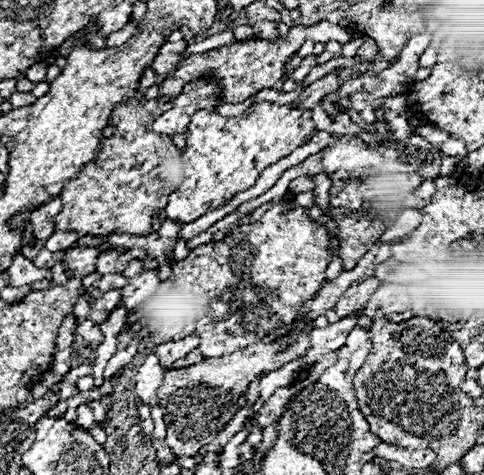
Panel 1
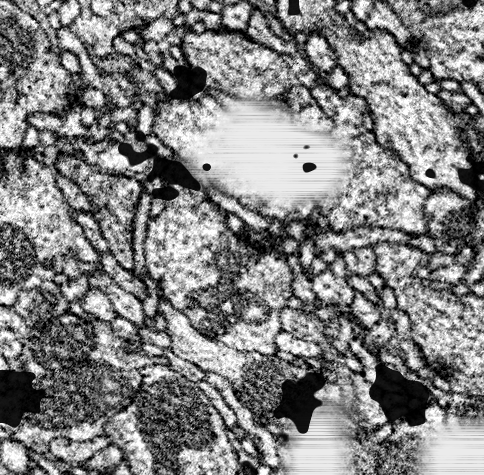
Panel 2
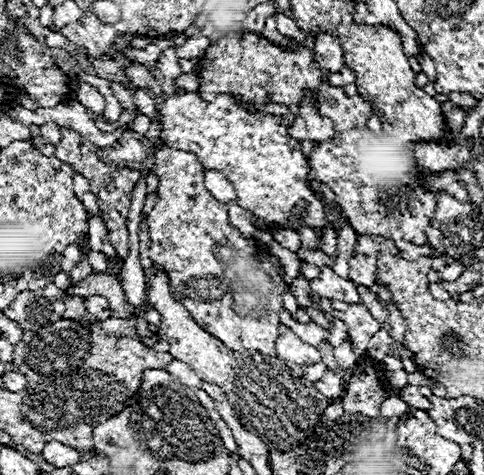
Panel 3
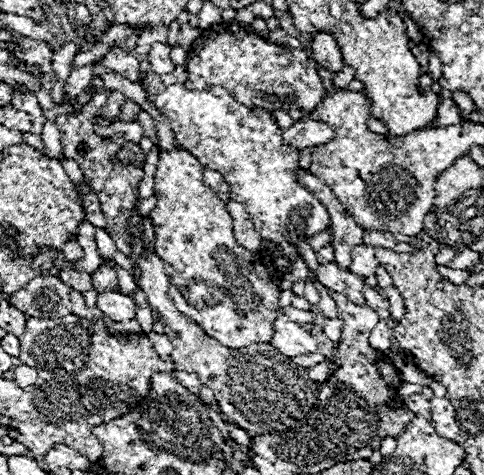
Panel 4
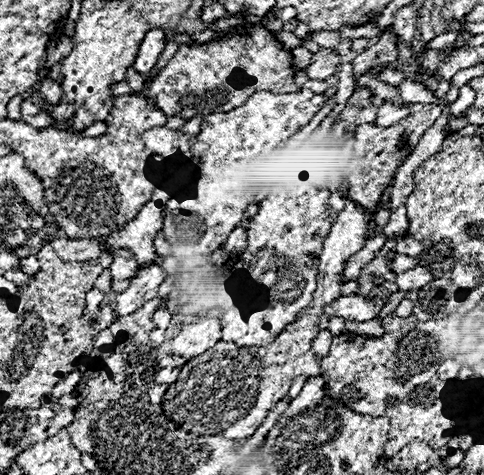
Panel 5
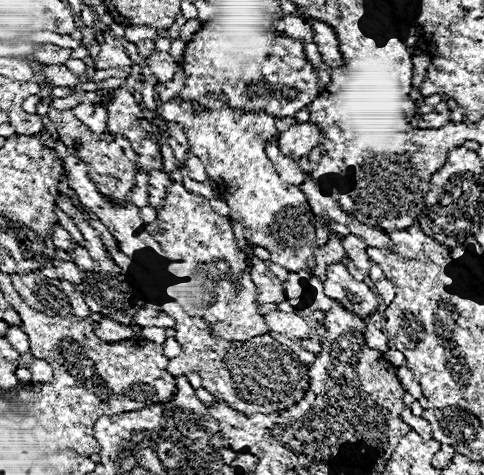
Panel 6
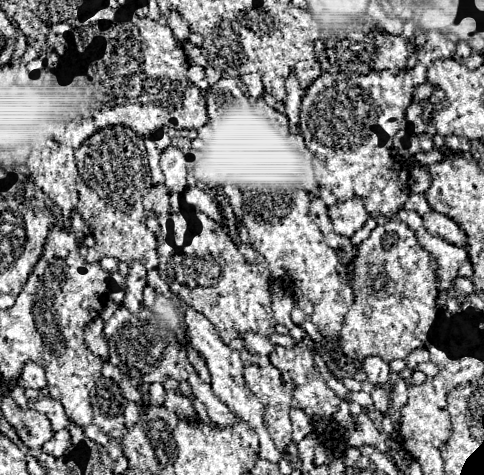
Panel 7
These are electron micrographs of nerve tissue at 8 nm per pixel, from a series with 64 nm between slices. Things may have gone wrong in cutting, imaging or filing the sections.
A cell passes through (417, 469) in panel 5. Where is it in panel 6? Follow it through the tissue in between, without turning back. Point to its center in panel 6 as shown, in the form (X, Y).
(71, 468)

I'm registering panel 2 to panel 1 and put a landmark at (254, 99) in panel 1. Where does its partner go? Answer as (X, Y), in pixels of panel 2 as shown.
(224, 99)

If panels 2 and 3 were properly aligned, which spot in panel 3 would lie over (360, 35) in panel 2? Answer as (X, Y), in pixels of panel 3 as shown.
(367, 37)

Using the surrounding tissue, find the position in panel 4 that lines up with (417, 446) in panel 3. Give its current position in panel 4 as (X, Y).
(418, 447)

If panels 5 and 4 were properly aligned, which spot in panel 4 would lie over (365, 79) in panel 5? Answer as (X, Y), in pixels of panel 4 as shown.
(125, 81)

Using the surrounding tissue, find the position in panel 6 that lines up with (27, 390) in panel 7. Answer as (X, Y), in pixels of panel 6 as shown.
(29, 373)

